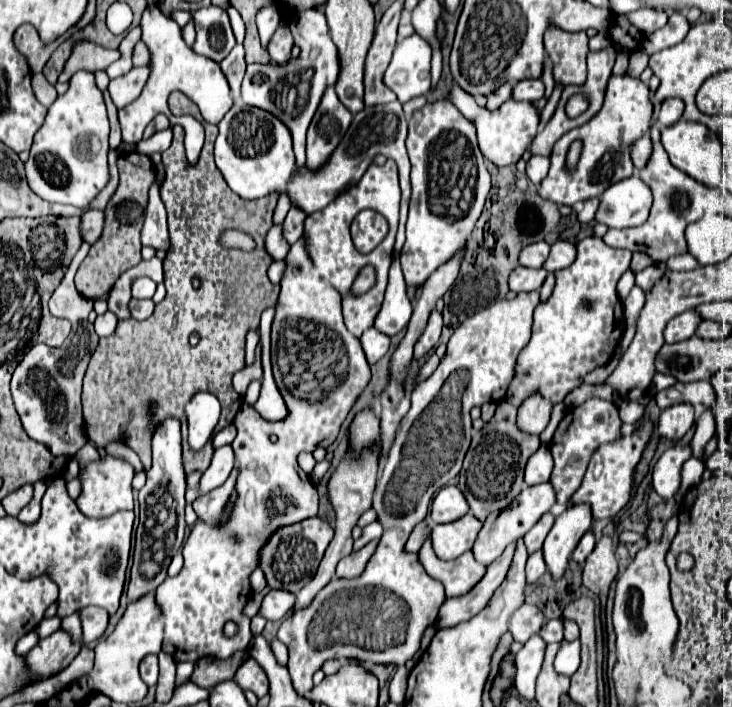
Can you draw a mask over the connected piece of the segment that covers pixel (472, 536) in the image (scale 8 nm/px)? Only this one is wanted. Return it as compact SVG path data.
M468 514L450 524L438 524L432 528L432 544L438 558L456 560L464 552L472 550L478 532L482 530L482 522L476 520L474 514Z

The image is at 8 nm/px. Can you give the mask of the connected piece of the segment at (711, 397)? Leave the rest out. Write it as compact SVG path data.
M692 382L692 384L674 384L672 388L668 390L660 390L656 394L656 404L660 410L666 410L674 404L692 404L692 406L698 406L702 404L704 408L714 408L714 402L716 402L716 390L710 382Z

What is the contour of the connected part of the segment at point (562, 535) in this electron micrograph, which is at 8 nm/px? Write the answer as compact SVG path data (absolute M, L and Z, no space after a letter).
M568 506L568 510L560 514L560 518L556 518L544 542L544 560L554 580L560 580L566 574L572 550L578 546L580 538L588 532L590 524L592 514L588 506Z

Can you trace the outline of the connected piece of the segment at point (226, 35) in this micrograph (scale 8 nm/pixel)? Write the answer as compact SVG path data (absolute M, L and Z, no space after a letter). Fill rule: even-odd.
M210 6L196 10L192 16L196 26L194 52L208 56L214 62L222 62L236 44L226 10Z

